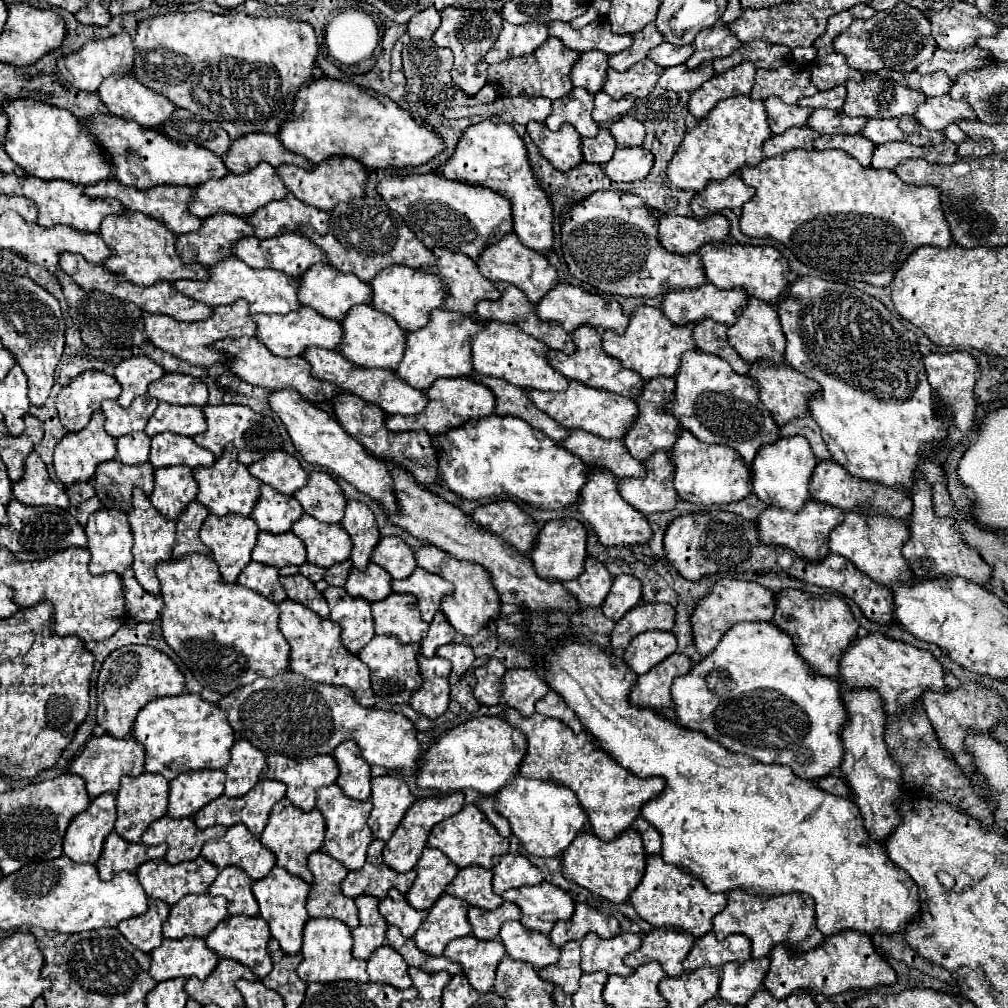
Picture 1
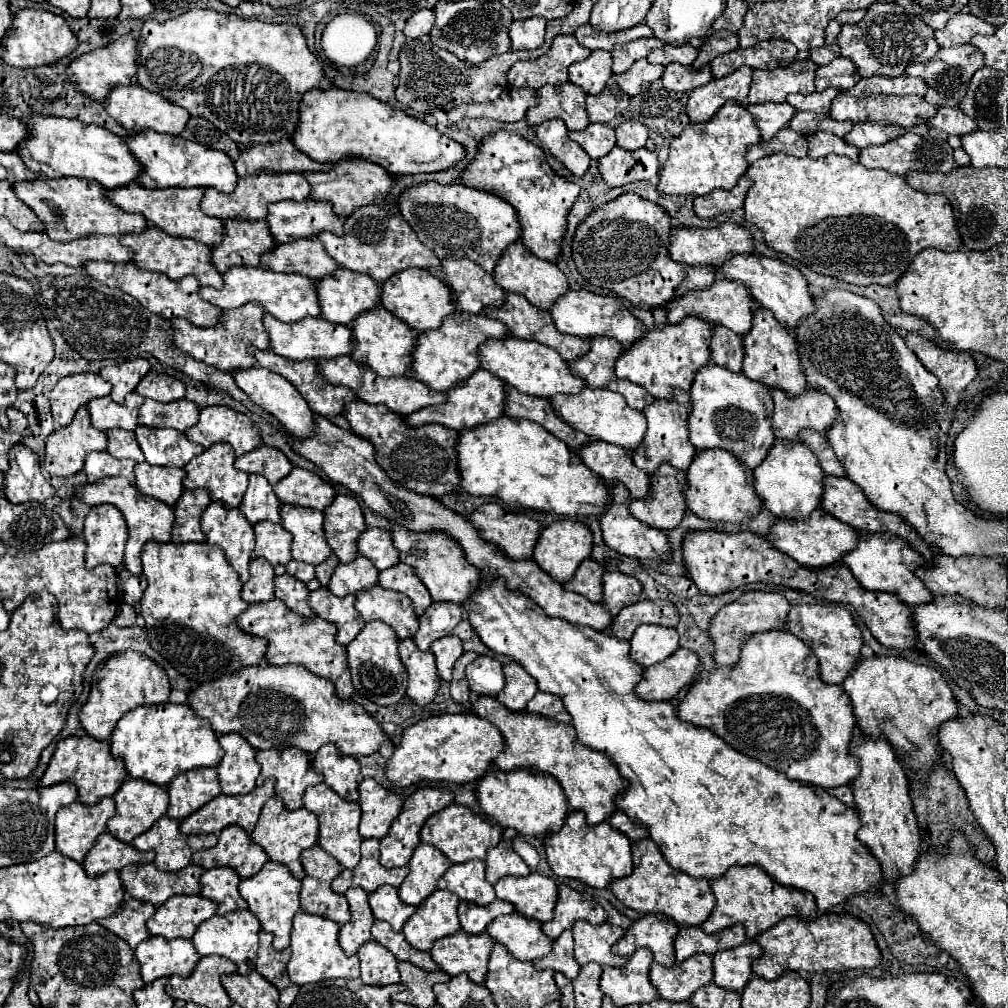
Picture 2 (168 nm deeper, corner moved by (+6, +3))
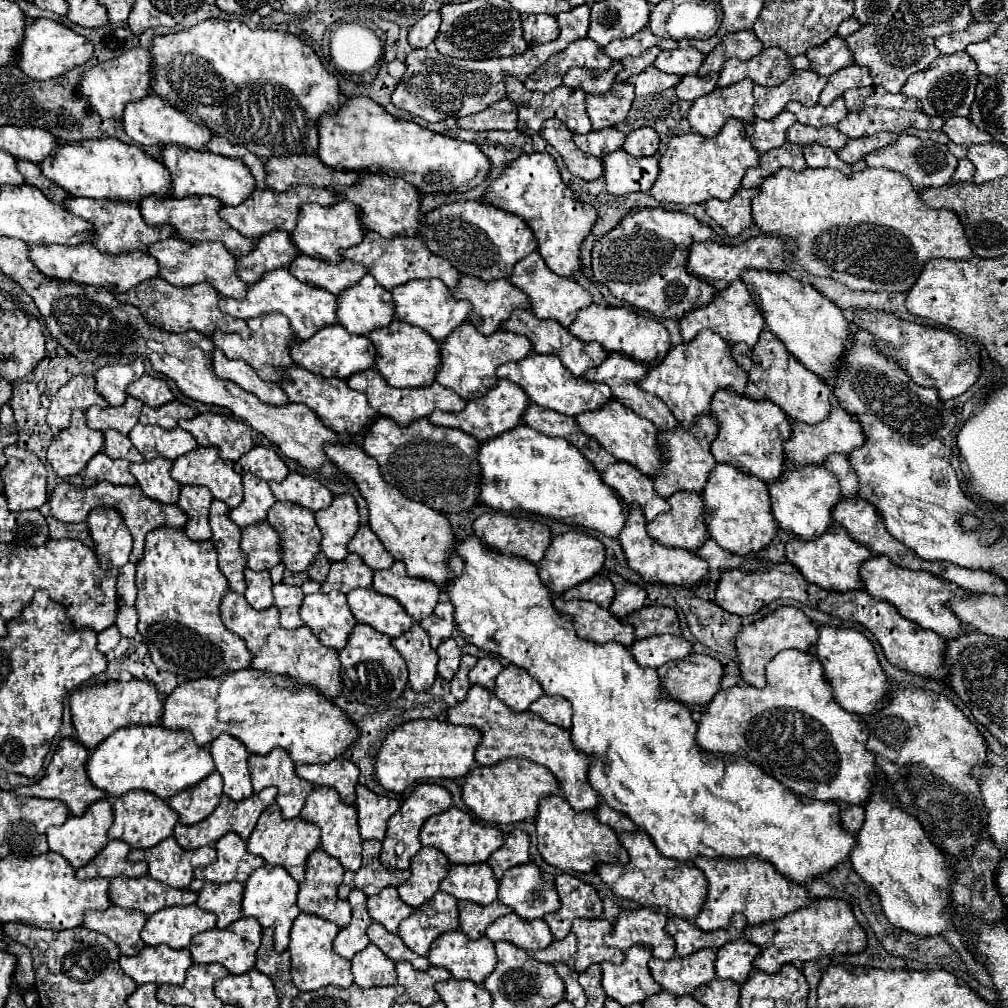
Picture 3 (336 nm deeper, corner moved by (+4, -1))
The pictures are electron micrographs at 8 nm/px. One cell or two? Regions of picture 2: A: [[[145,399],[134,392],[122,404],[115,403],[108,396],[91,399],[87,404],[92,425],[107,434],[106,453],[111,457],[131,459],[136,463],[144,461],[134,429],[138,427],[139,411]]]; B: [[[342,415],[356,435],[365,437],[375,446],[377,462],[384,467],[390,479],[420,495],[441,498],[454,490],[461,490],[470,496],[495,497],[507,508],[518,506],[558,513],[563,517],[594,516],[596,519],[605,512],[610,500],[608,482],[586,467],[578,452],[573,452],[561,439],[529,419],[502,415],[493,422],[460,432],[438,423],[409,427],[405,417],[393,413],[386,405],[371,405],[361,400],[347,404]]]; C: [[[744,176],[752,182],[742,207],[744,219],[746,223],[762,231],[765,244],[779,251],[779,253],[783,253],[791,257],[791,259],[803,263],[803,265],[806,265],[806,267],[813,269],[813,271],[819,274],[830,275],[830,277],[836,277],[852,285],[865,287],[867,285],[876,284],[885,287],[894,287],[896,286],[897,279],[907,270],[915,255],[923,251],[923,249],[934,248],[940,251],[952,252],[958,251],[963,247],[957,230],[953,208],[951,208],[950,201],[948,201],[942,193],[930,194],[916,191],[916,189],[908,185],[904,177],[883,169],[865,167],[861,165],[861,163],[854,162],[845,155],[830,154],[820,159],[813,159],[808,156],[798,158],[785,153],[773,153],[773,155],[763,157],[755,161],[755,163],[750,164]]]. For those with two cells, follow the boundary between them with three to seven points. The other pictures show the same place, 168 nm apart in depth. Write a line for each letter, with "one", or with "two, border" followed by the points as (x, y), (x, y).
A: two, border (133, 431), (116, 427), (110, 428), (106, 432)
B: two, border (459, 432), (454, 448), (459, 472), (458, 489)
C: one

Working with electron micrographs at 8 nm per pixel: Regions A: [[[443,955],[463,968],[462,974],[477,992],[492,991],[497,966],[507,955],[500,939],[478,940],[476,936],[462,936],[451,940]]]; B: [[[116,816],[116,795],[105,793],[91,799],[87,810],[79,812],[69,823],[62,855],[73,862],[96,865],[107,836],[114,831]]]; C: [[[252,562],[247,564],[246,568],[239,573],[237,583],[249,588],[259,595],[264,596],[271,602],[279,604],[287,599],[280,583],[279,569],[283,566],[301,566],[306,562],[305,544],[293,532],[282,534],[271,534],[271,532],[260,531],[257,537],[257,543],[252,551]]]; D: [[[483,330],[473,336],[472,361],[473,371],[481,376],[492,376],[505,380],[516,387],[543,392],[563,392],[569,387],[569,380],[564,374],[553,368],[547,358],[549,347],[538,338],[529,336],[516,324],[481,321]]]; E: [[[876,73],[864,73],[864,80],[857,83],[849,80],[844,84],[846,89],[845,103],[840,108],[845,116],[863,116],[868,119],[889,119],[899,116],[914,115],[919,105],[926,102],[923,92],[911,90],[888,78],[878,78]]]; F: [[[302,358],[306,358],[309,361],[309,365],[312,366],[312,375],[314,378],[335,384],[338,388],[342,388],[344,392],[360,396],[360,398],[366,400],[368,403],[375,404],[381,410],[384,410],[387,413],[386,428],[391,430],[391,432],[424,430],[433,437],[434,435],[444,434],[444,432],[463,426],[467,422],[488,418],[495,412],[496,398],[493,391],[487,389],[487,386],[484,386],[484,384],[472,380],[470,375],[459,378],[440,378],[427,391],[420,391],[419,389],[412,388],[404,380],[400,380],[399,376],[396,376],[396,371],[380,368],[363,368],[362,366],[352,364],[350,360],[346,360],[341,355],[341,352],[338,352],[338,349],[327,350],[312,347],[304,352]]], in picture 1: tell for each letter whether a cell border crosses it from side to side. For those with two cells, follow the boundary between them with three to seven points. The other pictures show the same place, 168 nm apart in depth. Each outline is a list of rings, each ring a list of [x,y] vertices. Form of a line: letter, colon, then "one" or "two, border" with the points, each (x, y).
A: one
B: one
C: two, border (252, 561), (274, 565), (278, 569)
D: one
E: one
F: two, border (426, 391), (428, 402), (418, 413), (387, 415)

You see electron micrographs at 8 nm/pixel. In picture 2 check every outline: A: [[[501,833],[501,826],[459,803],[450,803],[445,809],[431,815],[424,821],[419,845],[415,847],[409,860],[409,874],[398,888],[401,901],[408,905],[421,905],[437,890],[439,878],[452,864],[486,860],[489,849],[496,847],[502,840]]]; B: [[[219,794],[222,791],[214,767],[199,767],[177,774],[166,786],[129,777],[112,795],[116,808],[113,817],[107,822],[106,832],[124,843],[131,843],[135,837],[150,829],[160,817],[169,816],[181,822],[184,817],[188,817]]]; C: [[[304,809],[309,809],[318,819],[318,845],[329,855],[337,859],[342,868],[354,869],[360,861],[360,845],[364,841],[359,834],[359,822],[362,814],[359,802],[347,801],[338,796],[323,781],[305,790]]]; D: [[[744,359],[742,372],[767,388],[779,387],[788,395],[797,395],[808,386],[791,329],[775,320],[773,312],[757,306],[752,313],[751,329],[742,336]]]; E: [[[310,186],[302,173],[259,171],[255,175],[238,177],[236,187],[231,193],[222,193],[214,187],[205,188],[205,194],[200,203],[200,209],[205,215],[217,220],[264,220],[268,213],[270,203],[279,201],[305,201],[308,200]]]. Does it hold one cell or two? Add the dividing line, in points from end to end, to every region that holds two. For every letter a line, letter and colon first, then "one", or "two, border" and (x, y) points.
A: two, border (420, 842), (432, 844), (451, 864)
B: two, border (166, 786), (165, 790), (168, 799), (166, 815)
C: one
D: one
E: one

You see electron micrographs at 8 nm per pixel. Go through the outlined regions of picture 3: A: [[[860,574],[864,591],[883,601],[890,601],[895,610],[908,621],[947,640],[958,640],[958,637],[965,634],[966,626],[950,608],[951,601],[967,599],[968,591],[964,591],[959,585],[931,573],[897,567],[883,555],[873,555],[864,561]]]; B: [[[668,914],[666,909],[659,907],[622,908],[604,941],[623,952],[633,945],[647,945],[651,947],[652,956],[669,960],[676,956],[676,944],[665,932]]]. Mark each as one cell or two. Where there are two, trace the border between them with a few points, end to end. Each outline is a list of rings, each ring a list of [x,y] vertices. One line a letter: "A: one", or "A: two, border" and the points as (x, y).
A: one
B: one

